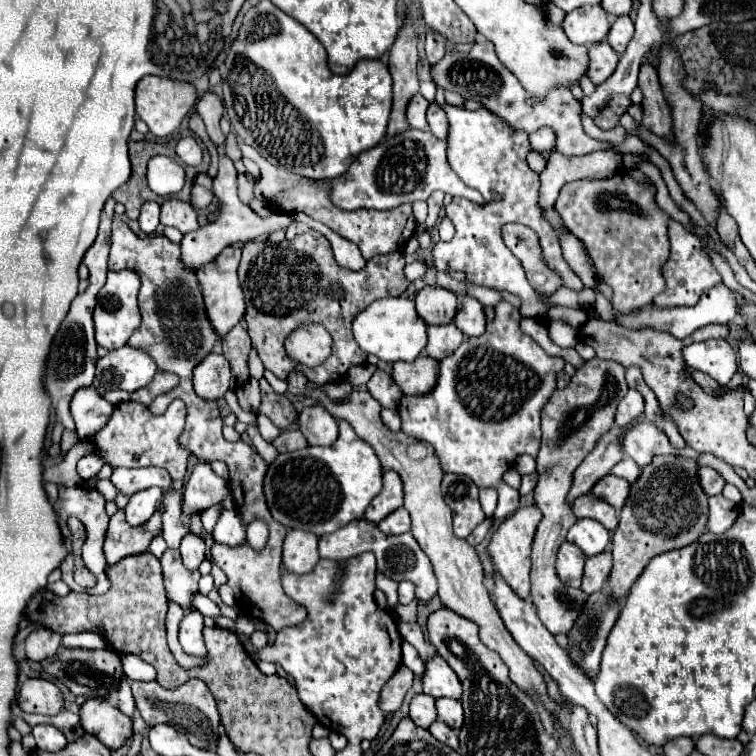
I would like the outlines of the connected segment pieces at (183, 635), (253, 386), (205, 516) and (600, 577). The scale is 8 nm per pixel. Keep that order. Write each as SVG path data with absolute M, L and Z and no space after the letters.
M187 612L183 622L181 622L179 642L189 656L203 658L207 654L201 630L203 630L203 616L199 612Z
M251 378L245 386L237 388L235 394L237 394L237 402L239 402L239 406L241 406L245 412L253 412L253 414L259 412L261 396L259 396L259 382L257 382L257 380Z
M215 504L213 508L209 508L209 510L205 510L205 512L201 514L201 522L203 522L203 528L205 528L207 532L213 530L213 526L217 524L221 512L223 512L223 506L221 506L221 504Z
M605 550L603 554L597 554L593 558L587 558L585 562L585 574L583 574L583 584L581 590L585 594L593 594L599 592L611 572L611 550Z

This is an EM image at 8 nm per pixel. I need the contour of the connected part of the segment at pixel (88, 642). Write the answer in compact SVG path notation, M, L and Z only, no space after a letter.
M92 632L65 634L62 637L62 645L87 649L103 649L107 647L102 637Z

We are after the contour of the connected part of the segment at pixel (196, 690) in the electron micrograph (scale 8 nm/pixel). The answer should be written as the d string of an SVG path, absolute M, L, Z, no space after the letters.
M191 678L187 684L175 688L175 690L165 690L163 686L159 686L155 680L151 682L133 682L133 698L135 698L135 706L141 714L141 718L149 724L169 724L173 728L177 728L179 732L183 732L189 742L197 748L209 750L215 748L217 744L217 736L219 736L219 714L217 714L217 706L215 700L207 688L207 684L199 678Z

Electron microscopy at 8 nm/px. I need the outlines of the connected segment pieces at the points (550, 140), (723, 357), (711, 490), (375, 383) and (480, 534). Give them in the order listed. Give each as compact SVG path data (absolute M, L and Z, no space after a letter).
M541 128L541 130L537 132L537 142L539 142L543 148L535 148L535 150L539 150L539 152L549 152L549 150L553 148L553 144L555 144L555 134L553 134L553 130Z
M707 340L697 342L685 348L683 352L685 362L711 378L715 378L719 384L729 384L731 376L737 372L737 356L727 340Z
M701 466L701 486L705 488L705 492L709 494L709 496L713 496L713 494L721 494L723 492L723 486L727 484L725 480L723 480L723 476L717 472L717 470L713 470L711 466Z
M375 370L375 374L367 382L367 388L383 408L397 408L401 396L403 396L399 386L393 382L393 378L383 370Z
M485 518L471 534L469 534L469 538L467 538L467 542L471 544L471 546L475 546L475 544L479 544L483 538L485 538L485 534L489 532L489 528L491 528L491 524L493 524L493 518Z

